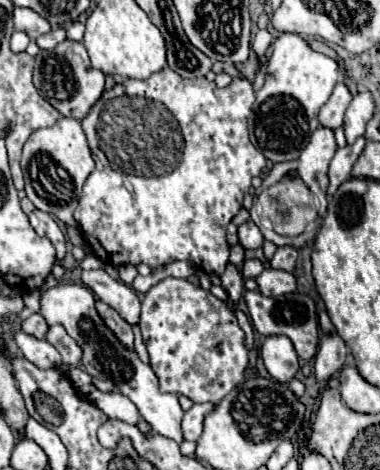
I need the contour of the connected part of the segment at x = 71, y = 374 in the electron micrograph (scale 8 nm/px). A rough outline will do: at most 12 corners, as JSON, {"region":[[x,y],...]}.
{"region":[[70,368],[68,378],[82,392],[90,394],[94,384],[82,368]]}

